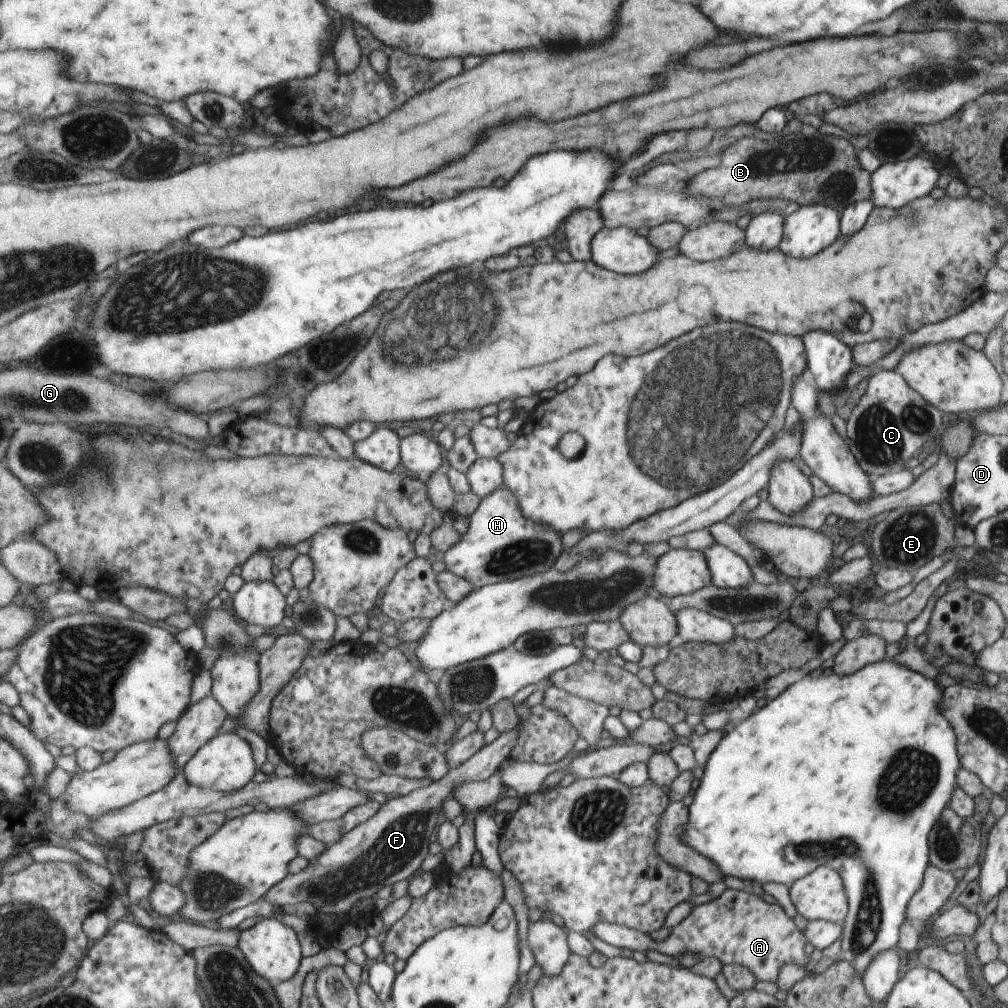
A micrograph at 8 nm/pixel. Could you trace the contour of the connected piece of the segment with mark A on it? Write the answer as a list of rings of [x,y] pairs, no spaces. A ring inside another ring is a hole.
[[[728,887],[723,893],[705,904],[695,905],[684,920],[671,927],[665,940],[655,942],[647,933],[637,932],[616,923],[600,921],[591,926],[590,931],[603,942],[619,947],[647,952],[656,950],[665,956],[679,958],[691,952],[697,960],[717,958],[720,964],[745,966],[756,981],[775,982],[779,968],[783,964],[805,964],[804,933],[793,923],[777,903],[765,904],[755,894]]]

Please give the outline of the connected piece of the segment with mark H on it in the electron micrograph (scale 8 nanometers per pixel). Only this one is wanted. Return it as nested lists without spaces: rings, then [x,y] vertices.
[[[501,486],[480,499],[477,508],[467,516],[466,528],[459,532],[457,544],[443,553],[442,562],[449,572],[465,578],[478,589],[549,571],[560,556],[559,552],[559,532],[521,516],[520,505],[513,492]]]

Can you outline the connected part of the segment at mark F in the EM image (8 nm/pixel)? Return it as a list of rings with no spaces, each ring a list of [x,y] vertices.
[[[520,723],[515,728],[499,734],[461,766],[448,769],[443,778],[432,781],[426,787],[413,789],[405,796],[385,801],[373,816],[344,834],[339,842],[328,847],[303,872],[289,873],[285,880],[271,888],[264,898],[279,906],[307,903],[334,921],[347,916],[356,902],[375,897],[377,890],[382,886],[393,886],[395,882],[405,880],[418,870],[421,860],[427,856],[427,845],[431,842],[433,834],[431,830],[437,826],[441,806],[449,798],[451,790],[455,790],[463,782],[487,780],[503,759],[510,758],[510,752],[519,736],[519,728]]]

